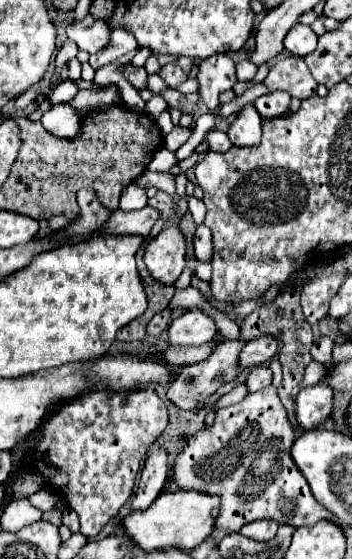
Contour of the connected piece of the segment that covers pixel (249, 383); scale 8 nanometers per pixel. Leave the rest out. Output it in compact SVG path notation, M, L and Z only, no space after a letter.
M258 365L254 367L248 377L246 377L246 389L248 393L254 393L254 391L260 391L264 387L268 387L272 381L272 371L268 365Z

